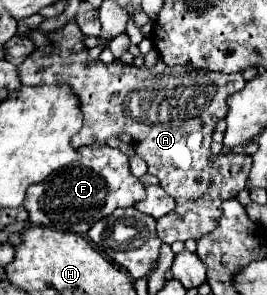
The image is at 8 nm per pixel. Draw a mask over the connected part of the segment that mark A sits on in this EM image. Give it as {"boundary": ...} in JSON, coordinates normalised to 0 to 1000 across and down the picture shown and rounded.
{"boundary":[[[270,64],[255,81],[247,81],[232,98],[191,108],[176,119],[176,142],[161,142],[154,149],[154,136],[124,136],[124,149],[131,149],[131,169],[94,197],[94,210],[86,217],[71,217],[64,224],[64,251],[71,251],[71,271],[79,271],[79,285],[109,285],[109,292],[146,292],[146,285],[213,285],[213,278],[251,278],[258,292],[266,292],[266,305],[303,332],[303,373],[311,373],[311,393],[318,393],[318,414],[311,414],[311,434],[303,434],[303,447],[296,454],[281,454],[273,461],[273,475],[266,475],[266,488],[273,488],[273,502],[296,502],[296,495],[318,495],[318,488],[348,488],[356,475],[401,475],[408,461],[446,461],[446,454],[461,454],[461,447],[476,447],[476,454],[491,454],[491,461],[506,461],[506,508],[513,508],[513,525],[521,525],[543,549],[551,563],[558,563],[558,590],[573,590],[573,597],[588,597],[596,603],[596,617],[603,617],[603,637],[633,658],[633,664],[648,664],[655,671],[655,725],[625,725],[625,732],[610,732],[610,739],[596,739],[588,746],[588,800],[618,820],[618,827],[648,827],[655,814],[678,814],[678,820],[693,820],[693,814],[708,814],[708,807],[723,807],[723,814],[745,814],[745,800],[760,800],[760,793],[775,793],[775,786],[790,786],[805,766],[813,766],[813,746],[828,739],[828,685],[835,678],[850,678],[850,671],[880,671],[888,658],[895,658],[895,644],[910,644],[918,637],[918,617],[925,617],[925,590],[933,590],[933,576],[940,576],[940,529],[921,522],[891,522],[876,515],[861,515],[861,529],[798,529],[790,522],[790,508],[783,508],[783,488],[790,488],[790,454],[798,454],[798,434],[805,434],[805,420],[850,386],[850,332],[865,325],[865,319],[880,319],[880,312],[895,312],[910,292],[918,292],[918,264],[903,258],[903,251],[858,251],[858,258],[843,258],[835,244],[783,244],[783,237],[745,237],[745,231],[723,231],[723,224],[625,224],[603,197],[588,203],[588,217],[581,217],[581,231],[558,231],[558,224],[528,224],[528,231],[513,231],[513,224],[483,224],[483,217],[461,217],[461,210],[446,210],[446,203],[431,203],[431,210],[416,210],[416,217],[386,217],[378,203],[341,203],[333,197],[333,176],[326,176],[326,156],[311,146],[315,119],[285,81],[281,68]]]}

